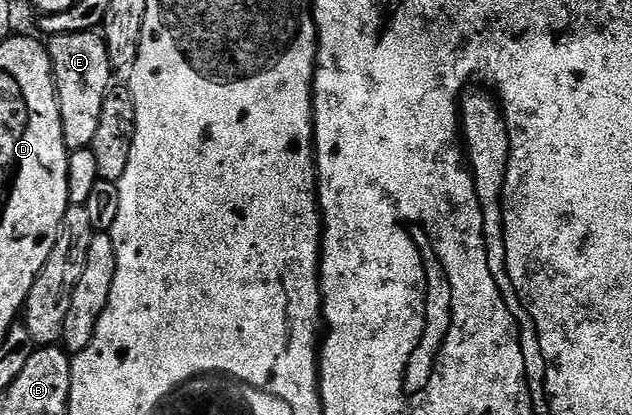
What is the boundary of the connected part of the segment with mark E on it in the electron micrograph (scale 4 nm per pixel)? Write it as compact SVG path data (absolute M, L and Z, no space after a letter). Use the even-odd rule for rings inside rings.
M97 32L55 34L48 39L47 49L57 85L65 147L71 152L90 149L95 140L95 131L99 128L99 116L103 112L103 96L107 96L115 82L115 71L104 37Z

